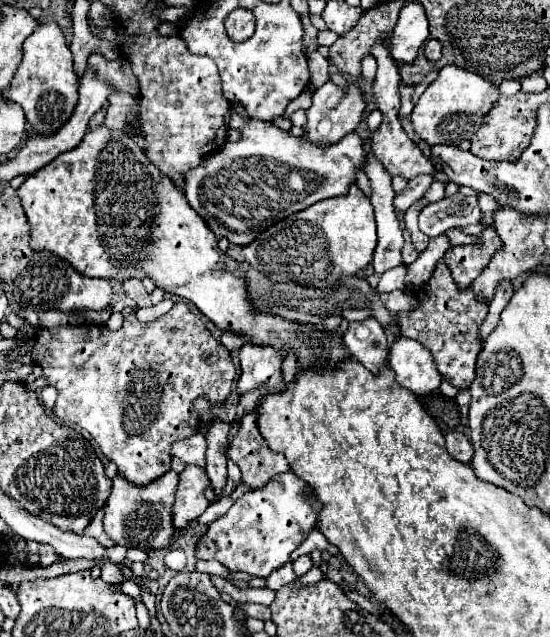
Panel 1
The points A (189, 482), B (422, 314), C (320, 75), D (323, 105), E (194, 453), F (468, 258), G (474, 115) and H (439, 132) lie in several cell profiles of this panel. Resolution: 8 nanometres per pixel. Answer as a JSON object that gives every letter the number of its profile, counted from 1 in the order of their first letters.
{"A":1,"B":2,"C":3,"D":4,"E":5,"F":6,"G":7,"H":7}

